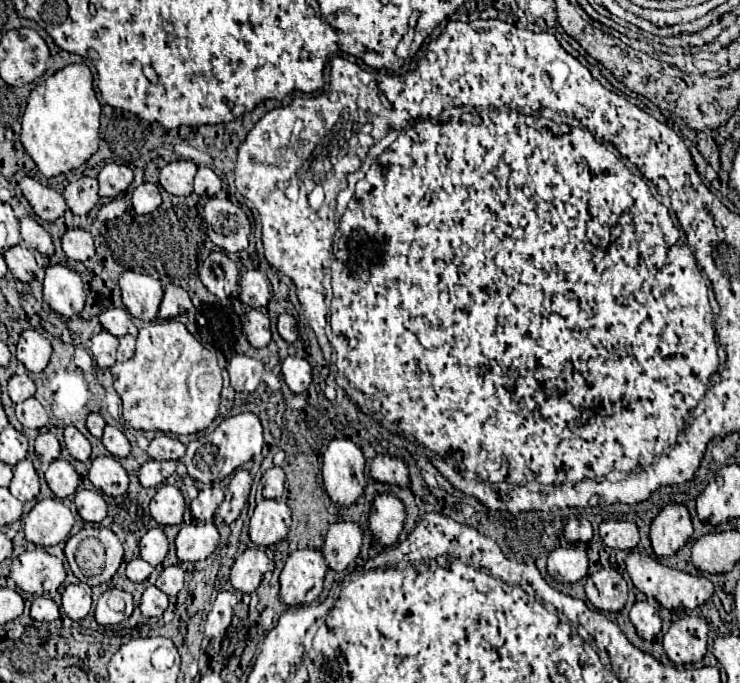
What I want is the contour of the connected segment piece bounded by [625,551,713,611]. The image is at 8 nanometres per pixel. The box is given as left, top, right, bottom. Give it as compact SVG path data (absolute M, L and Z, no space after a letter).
M631 551L625 559L627 573L633 581L633 585L643 591L647 597L657 599L665 609L679 611L679 609L695 609L703 605L713 595L713 583L705 575L691 575L685 571L671 569L667 565L661 565L655 557L643 553L643 551Z

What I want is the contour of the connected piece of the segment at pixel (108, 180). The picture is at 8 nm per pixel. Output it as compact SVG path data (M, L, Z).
M109 163L99 173L99 195L101 197L115 197L123 193L133 183L133 171L127 165Z

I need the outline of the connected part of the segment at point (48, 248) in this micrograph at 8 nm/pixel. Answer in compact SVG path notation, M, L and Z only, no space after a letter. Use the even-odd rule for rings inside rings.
M27 213L21 217L21 237L29 249L39 251L43 255L53 255L53 243L47 229Z

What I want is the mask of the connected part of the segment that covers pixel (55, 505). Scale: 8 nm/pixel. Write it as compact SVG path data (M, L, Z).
M59 499L37 501L35 507L23 517L27 541L49 547L65 541L75 523L71 509Z

